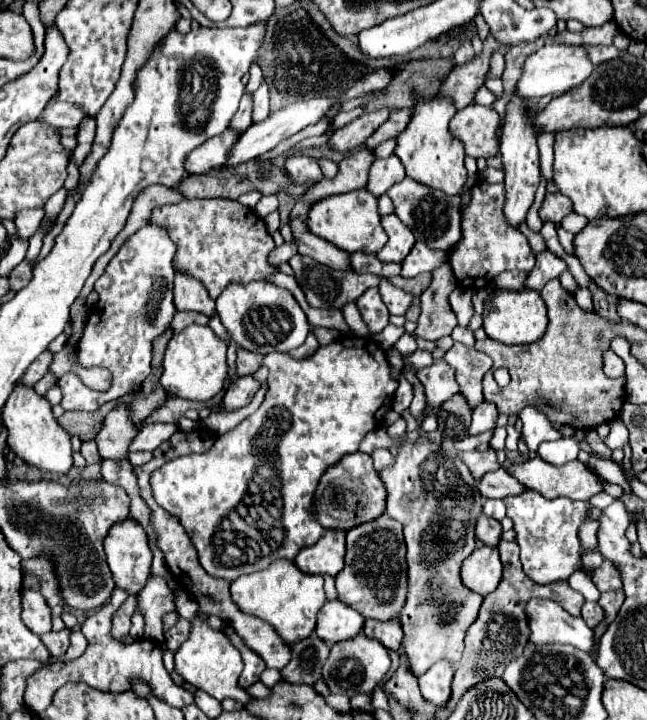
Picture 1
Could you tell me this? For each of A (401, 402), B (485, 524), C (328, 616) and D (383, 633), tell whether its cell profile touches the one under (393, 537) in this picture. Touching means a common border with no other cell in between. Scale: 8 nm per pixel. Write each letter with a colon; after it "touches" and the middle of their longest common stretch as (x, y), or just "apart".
A: apart
B: apart
C: touches (351, 607)
D: touches (381, 620)

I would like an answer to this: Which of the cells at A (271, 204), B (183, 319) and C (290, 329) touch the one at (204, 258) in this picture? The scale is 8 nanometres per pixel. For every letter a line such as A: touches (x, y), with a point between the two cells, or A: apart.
A: touches (256, 214)
B: apart
C: touches (238, 282)

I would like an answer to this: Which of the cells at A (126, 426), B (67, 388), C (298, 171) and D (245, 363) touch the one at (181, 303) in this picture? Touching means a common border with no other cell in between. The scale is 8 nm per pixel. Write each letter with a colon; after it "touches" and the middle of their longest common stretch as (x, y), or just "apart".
A: apart
B: touches (173, 293)
C: apart
D: apart

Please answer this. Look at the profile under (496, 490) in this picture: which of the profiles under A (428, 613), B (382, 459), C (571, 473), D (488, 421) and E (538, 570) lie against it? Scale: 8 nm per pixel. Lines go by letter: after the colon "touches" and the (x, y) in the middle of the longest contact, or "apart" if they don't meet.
A: touches (479, 491)
B: apart
C: touches (517, 479)
D: apart
E: touches (516, 494)

